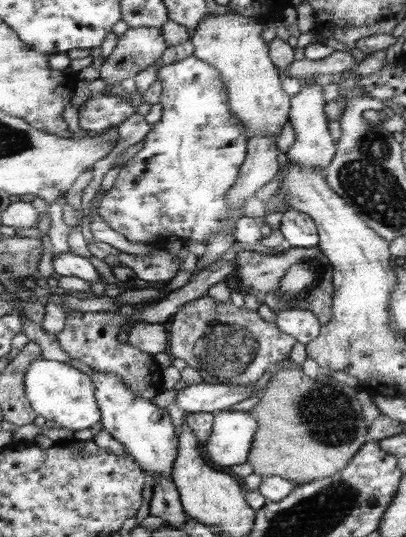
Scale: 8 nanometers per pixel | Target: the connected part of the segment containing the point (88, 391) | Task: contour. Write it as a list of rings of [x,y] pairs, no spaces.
[[[40,357],[28,366],[23,379],[26,397],[32,409],[48,421],[58,423],[60,428],[77,432],[91,428],[101,420],[101,410],[96,398],[96,385],[88,375],[74,369],[71,365]]]

